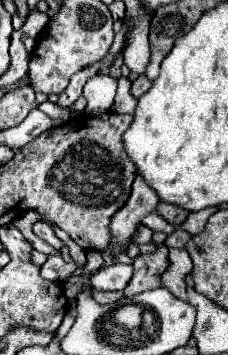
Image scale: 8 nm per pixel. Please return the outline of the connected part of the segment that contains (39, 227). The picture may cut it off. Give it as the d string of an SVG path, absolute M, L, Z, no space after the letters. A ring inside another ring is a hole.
M45 220L35 222L33 232L35 232L35 236L39 236L41 240L45 240L45 242L47 242L49 246L53 246L55 250L61 250L61 248L63 248L63 242L57 238L57 234L53 232L53 228L51 228L49 222L45 222Z

